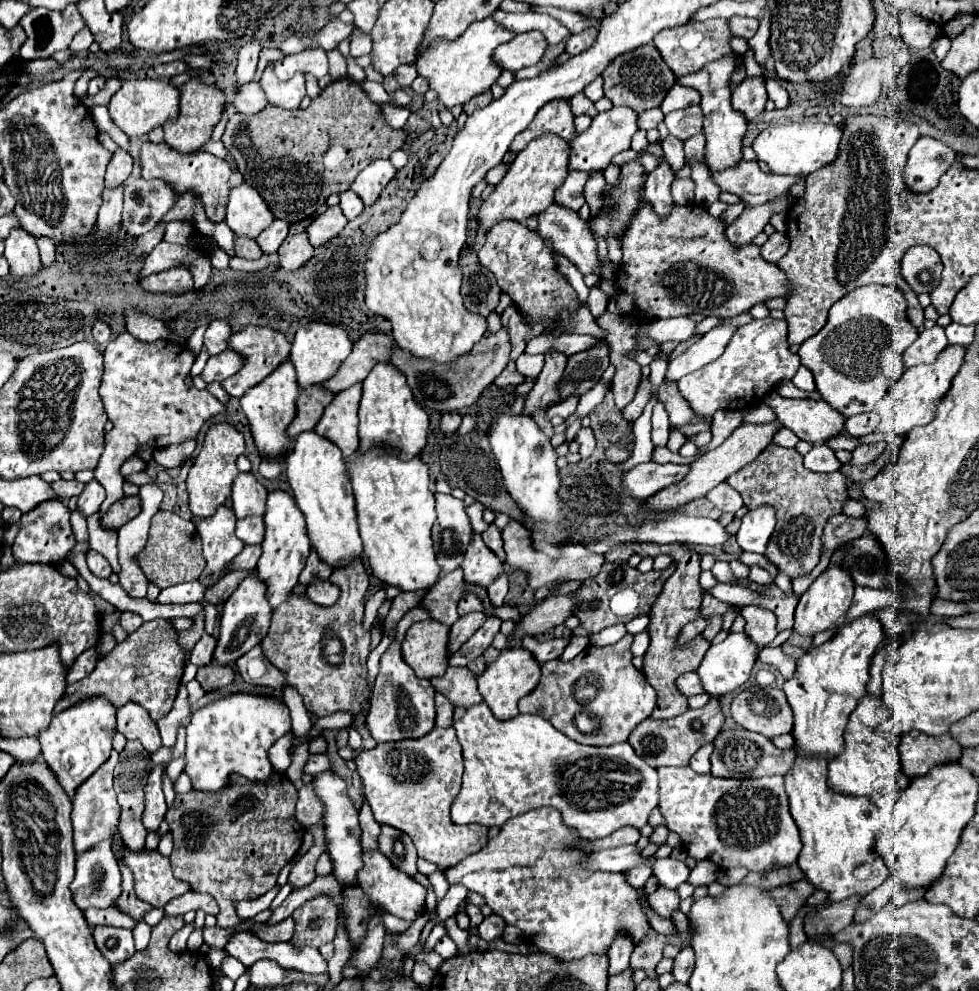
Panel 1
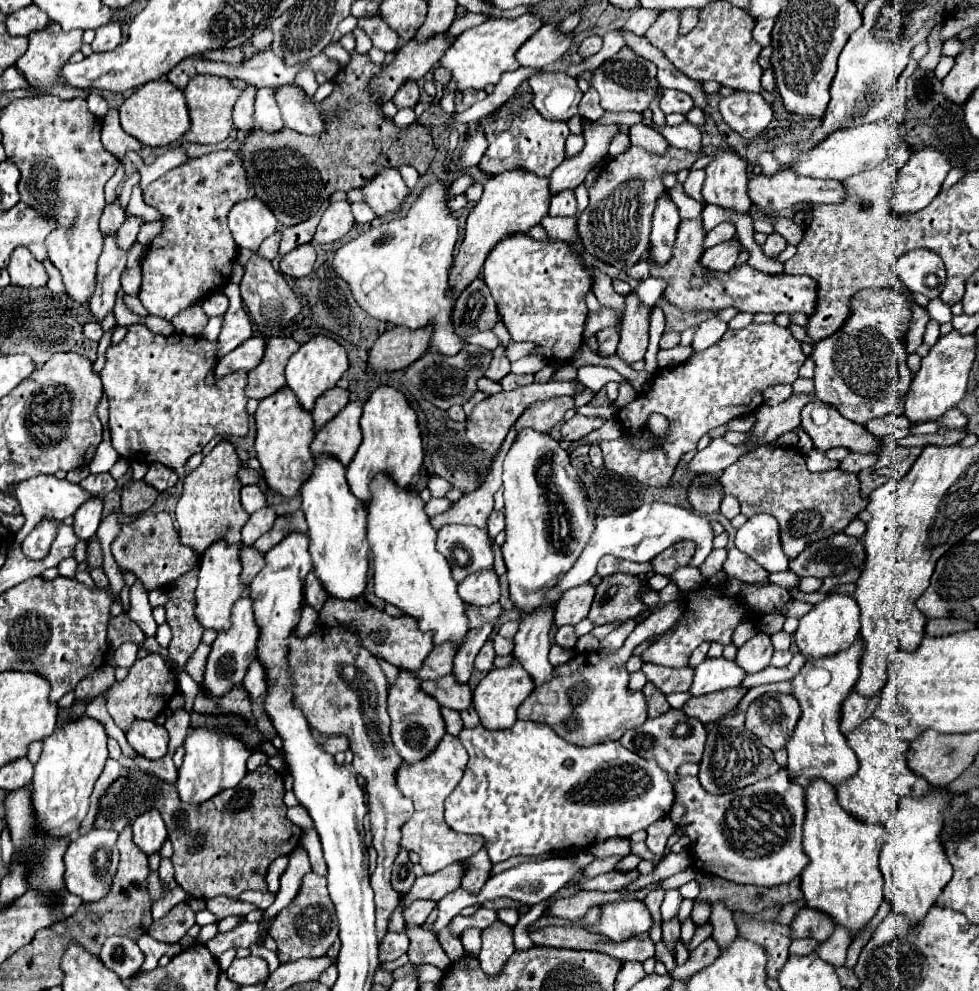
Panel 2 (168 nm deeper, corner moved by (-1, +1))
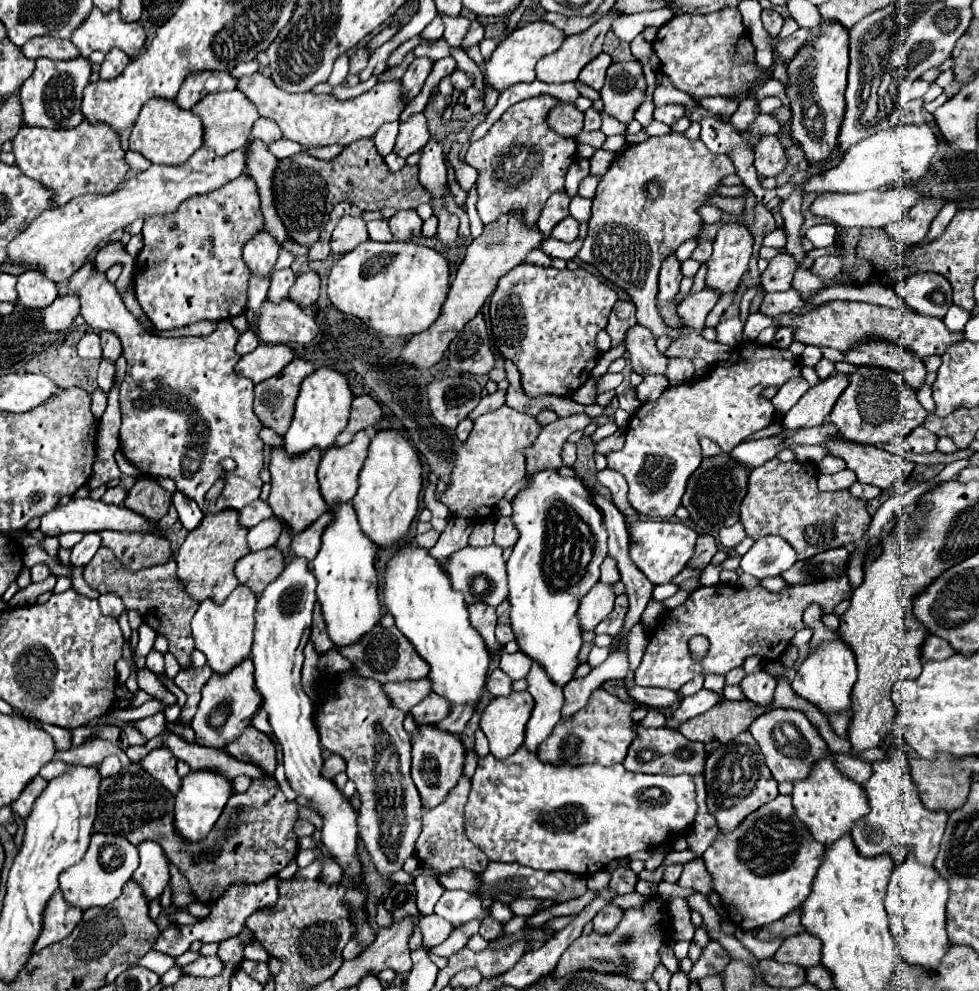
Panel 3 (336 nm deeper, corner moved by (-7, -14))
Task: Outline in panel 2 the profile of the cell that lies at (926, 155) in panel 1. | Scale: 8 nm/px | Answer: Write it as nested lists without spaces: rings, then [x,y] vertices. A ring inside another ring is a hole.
[[[924,148],[906,162],[894,184],[892,212],[904,216],[926,208],[940,192],[950,170],[950,162],[934,148]]]

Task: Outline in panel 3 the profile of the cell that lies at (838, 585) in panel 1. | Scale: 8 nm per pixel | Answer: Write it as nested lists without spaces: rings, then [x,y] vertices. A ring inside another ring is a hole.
[[[836,635],[834,641],[820,643],[800,665],[796,679],[792,681],[792,689],[808,699],[810,703],[818,705],[824,713],[836,713],[850,709],[850,691],[856,683],[856,655],[850,645],[842,641],[840,635]]]

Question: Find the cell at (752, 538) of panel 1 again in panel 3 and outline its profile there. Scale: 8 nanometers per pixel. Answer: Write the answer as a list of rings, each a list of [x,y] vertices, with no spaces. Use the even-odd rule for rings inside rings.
[[[766,535],[754,541],[750,551],[742,557],[740,569],[748,575],[754,575],[756,579],[766,579],[780,577],[794,563],[796,563],[794,549],[782,537]]]

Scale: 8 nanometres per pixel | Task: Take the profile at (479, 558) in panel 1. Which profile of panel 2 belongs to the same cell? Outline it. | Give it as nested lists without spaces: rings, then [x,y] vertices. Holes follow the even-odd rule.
[[[482,570],[464,578],[458,586],[458,594],[466,604],[472,606],[490,606],[500,598],[500,582],[496,572]]]

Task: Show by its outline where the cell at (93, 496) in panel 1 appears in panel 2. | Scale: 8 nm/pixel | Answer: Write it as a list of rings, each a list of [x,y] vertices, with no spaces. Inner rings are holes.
[[[92,498],[86,504],[82,504],[78,508],[78,512],[74,514],[74,532],[80,540],[88,540],[96,534],[98,524],[102,520],[102,500],[100,498]]]

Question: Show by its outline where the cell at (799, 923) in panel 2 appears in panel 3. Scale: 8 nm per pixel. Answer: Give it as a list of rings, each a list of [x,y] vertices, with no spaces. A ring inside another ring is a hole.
[[[802,931],[784,939],[782,947],[776,951],[774,959],[778,963],[796,963],[804,969],[818,965],[822,959],[822,943],[818,937]]]

